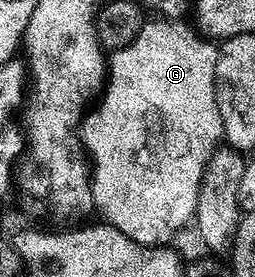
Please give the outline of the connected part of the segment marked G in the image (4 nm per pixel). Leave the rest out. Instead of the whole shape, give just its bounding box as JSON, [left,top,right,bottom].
[81,19,223,245]

